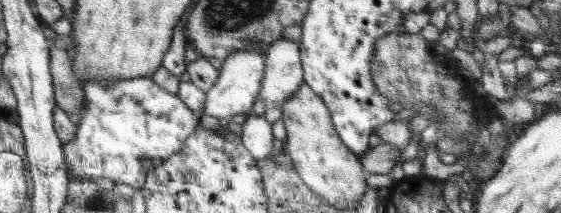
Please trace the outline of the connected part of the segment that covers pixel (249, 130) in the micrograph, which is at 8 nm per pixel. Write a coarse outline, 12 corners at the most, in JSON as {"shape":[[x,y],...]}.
{"shape":[[247,114],[239,140],[259,160],[275,138],[265,117]]}

